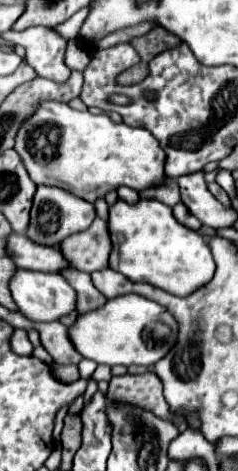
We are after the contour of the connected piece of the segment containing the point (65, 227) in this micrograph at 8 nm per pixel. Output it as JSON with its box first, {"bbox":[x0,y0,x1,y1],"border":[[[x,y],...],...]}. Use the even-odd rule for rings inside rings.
{"bbox":[27,186,95,246],"border":[[[39,186],[33,208],[31,208],[31,222],[27,228],[27,238],[43,244],[43,246],[59,246],[63,238],[87,230],[91,222],[95,220],[95,208],[89,202],[83,202],[83,198],[75,198],[73,194],[67,194],[65,190],[53,188],[53,186]]]}

